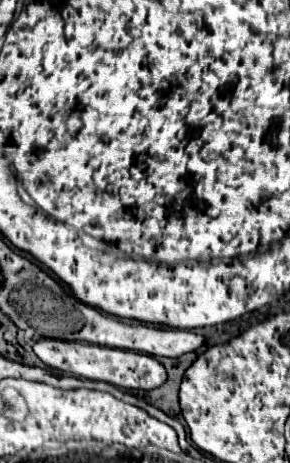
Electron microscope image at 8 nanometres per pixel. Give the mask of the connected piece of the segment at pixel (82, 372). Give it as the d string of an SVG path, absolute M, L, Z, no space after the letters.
M41 338L39 342L35 342L33 350L41 358L41 362L55 372L76 376L77 378L109 382L117 388L153 390L153 388L159 388L167 380L165 368L155 358L139 354L139 352L131 352L131 350L105 348L105 346L85 344L85 342L49 340L49 338Z

